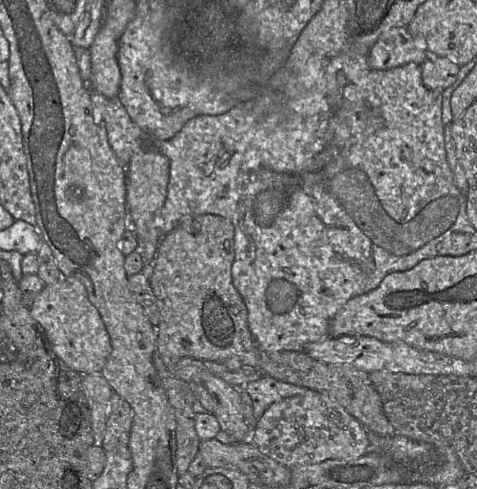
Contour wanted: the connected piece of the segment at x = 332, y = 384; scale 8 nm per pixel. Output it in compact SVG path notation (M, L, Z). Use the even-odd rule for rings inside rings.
M190 215L182 218L159 243L149 283L159 311L156 350L168 373L184 357L219 363L237 357L245 368L329 395L356 418L367 432L397 434L385 415L381 397L369 373L351 365L321 362L303 352L267 352L259 346L248 326L245 302L232 283L234 235L233 224L223 216Z

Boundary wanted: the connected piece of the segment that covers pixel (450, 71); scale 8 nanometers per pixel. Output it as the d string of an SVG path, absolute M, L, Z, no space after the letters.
M447 57L426 58L421 64L422 81L428 89L443 91L456 81L460 67Z

